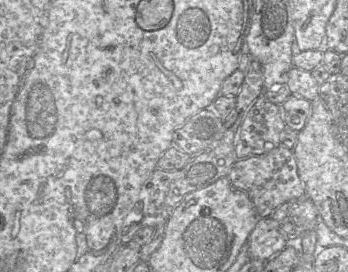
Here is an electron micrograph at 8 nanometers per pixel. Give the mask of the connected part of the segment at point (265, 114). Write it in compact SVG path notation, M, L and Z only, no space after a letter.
M261 94L248 109L236 135L237 159L259 156L279 146L285 127L281 106Z

